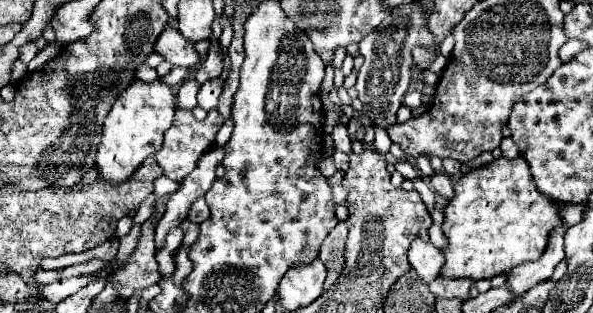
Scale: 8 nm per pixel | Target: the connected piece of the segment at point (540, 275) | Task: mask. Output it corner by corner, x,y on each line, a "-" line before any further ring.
567,225
555,227
549,235
545,253
537,261
523,263
523,265
515,267
515,271
509,271
507,285
515,291
517,297
521,297
527,289
531,289
533,285
537,285
537,283
541,283
541,281
545,281
553,275
553,269
565,257
565,253
563,253
563,235
565,235
565,231
567,231

